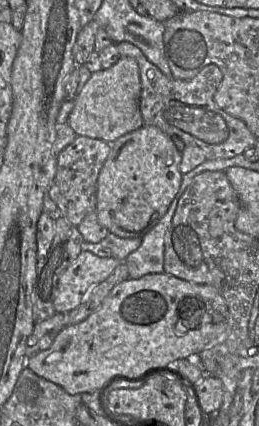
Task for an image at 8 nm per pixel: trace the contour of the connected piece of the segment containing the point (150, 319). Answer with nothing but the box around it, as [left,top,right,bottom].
[26,273,233,395]

